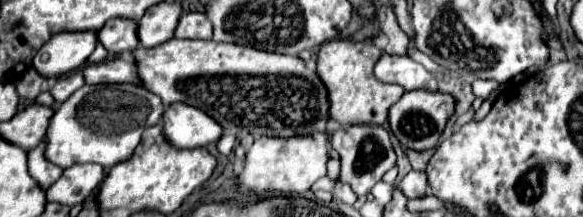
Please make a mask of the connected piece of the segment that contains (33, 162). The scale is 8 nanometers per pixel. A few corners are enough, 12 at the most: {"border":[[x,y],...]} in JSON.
{"border":[[44,141],[28,153],[28,171],[44,191],[62,175],[44,159]]}

